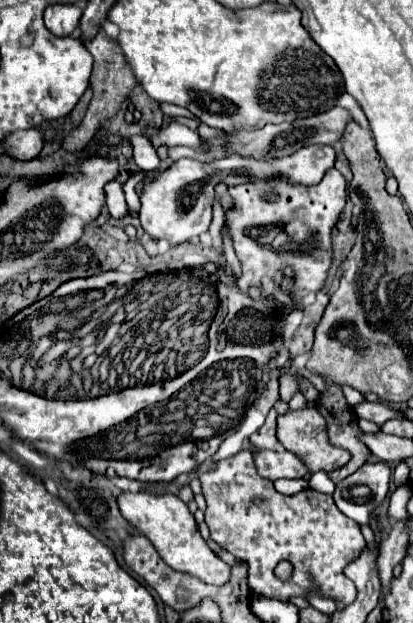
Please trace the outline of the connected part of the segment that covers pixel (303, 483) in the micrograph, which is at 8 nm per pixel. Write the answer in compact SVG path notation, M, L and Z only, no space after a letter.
M302 478L300 480L276 480L274 486L276 486L276 490L280 494L292 496L292 494L298 494L298 492L306 490L308 488L308 480L302 480Z

